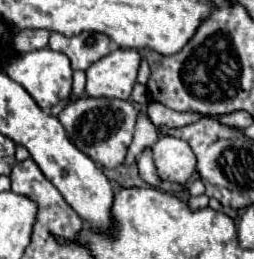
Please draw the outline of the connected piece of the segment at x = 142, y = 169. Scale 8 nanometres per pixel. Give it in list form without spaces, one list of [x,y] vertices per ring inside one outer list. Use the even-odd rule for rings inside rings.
[[[149,148],[143,150],[143,154],[137,160],[137,166],[139,166],[139,176],[153,188],[161,188],[161,190],[171,192],[171,194],[181,194],[181,192],[189,190],[187,184],[171,184],[171,182],[165,182],[157,176],[157,170],[153,164],[153,152]]]

